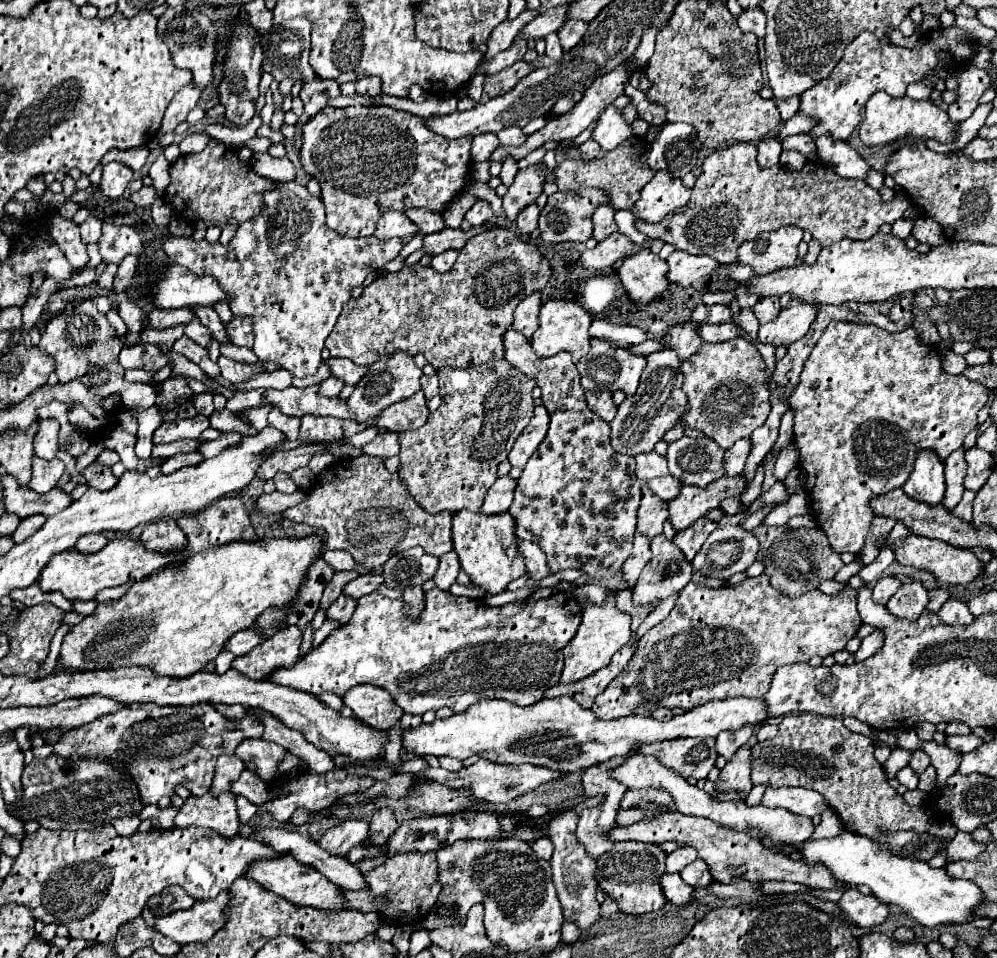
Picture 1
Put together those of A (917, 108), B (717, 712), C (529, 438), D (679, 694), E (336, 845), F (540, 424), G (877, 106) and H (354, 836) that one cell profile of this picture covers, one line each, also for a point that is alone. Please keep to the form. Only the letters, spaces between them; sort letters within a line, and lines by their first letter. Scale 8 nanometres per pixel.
A G
B
C F
D
E H

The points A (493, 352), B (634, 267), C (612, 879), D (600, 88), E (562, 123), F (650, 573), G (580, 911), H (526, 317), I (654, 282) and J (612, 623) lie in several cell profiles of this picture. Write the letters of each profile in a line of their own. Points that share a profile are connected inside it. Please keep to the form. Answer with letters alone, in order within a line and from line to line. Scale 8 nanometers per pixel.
A
B I
C
D E
F
G
H
J

